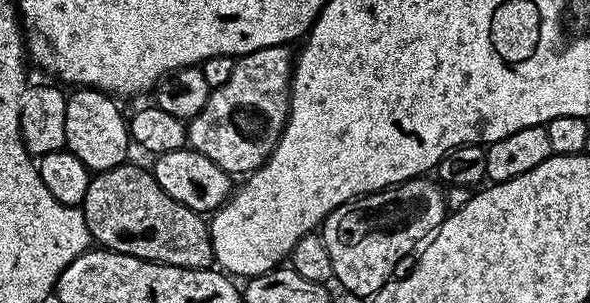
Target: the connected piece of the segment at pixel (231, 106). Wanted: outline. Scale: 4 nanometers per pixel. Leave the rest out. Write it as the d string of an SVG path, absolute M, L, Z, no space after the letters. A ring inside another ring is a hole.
M271 46L237 57L230 80L215 87L206 100L206 108L187 123L187 145L214 160L229 176L247 176L257 170L272 154L288 122L294 65L290 51L288 46Z

